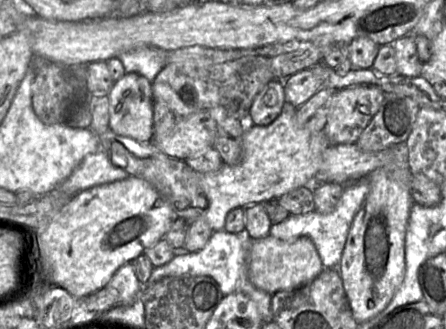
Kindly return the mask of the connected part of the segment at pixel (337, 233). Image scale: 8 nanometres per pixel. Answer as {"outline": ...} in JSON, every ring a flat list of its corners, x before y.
{"outline":[[366,180,351,182,344,186,343,194,333,212,321,214,312,211,299,215,289,214,284,221,272,224,269,234,283,241,294,241,307,236,313,241,324,268,338,268,353,218,370,191]]}

